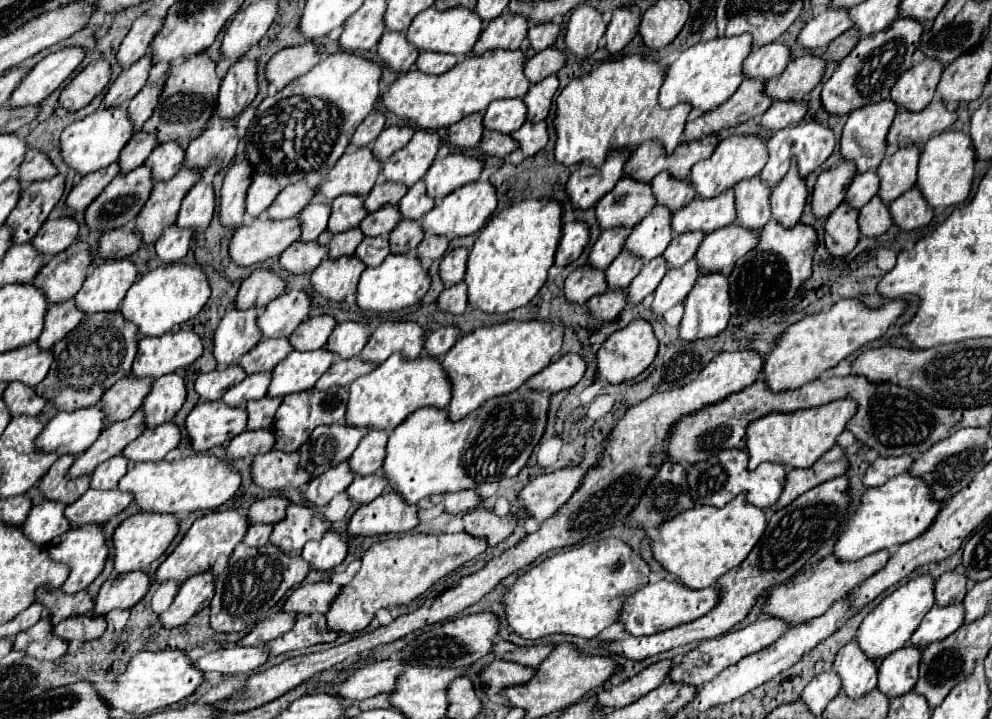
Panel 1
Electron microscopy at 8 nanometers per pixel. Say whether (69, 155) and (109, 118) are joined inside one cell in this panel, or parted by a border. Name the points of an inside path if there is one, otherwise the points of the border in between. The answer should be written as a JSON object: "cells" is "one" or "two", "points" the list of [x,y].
{"cells":"one","points":[[80,149]]}

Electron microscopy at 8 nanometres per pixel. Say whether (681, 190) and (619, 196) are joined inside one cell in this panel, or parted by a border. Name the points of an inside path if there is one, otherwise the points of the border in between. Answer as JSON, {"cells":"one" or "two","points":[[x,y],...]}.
{"cells":"two","points":[[650,183],[652,193],[654,194],[656,200],[656,206]]}

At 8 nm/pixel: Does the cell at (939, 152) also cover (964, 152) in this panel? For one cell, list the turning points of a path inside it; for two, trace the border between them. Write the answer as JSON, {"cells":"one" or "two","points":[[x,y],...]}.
{"cells":"one","points":[[960,153]]}

